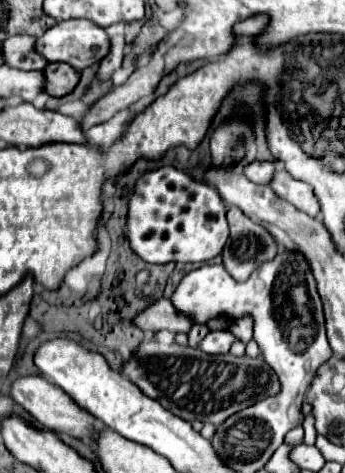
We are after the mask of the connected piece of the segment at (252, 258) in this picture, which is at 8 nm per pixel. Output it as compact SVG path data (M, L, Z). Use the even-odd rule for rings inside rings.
M239 207L227 211L231 237L223 249L223 265L237 281L245 281L251 271L277 255L277 243L267 229L253 223Z

